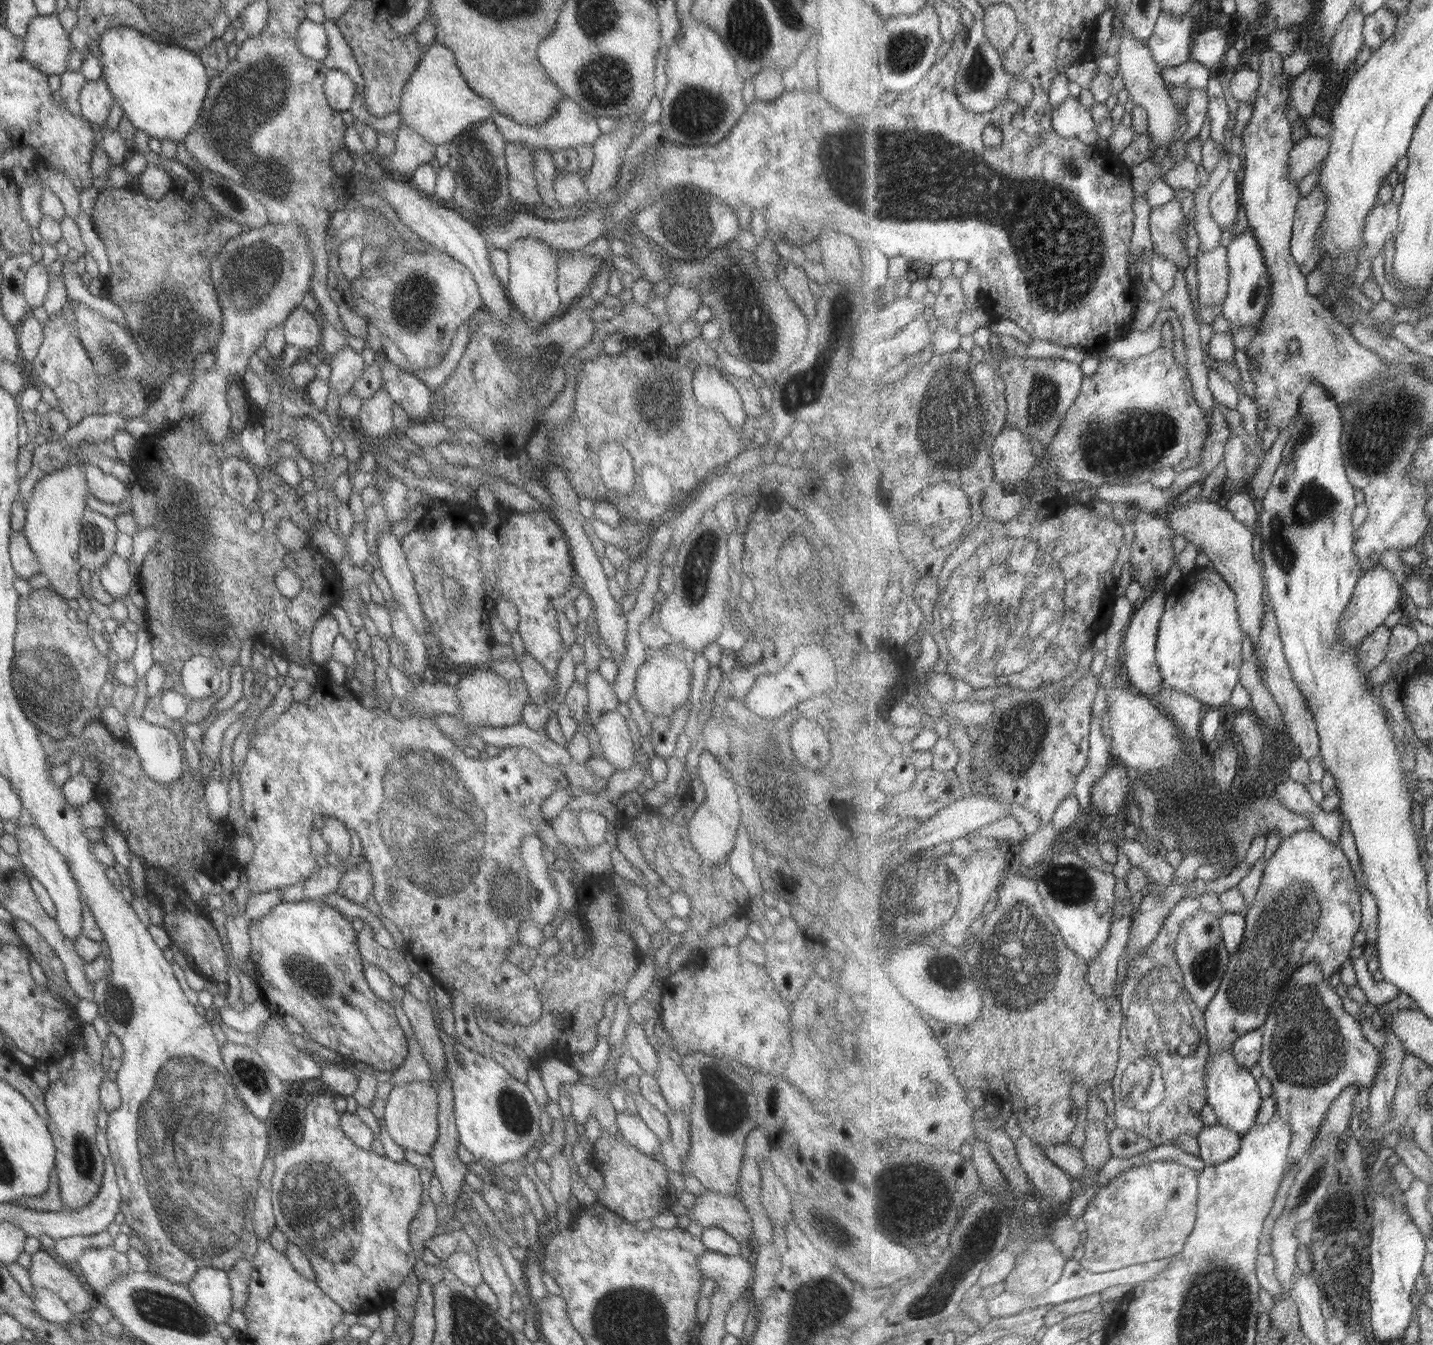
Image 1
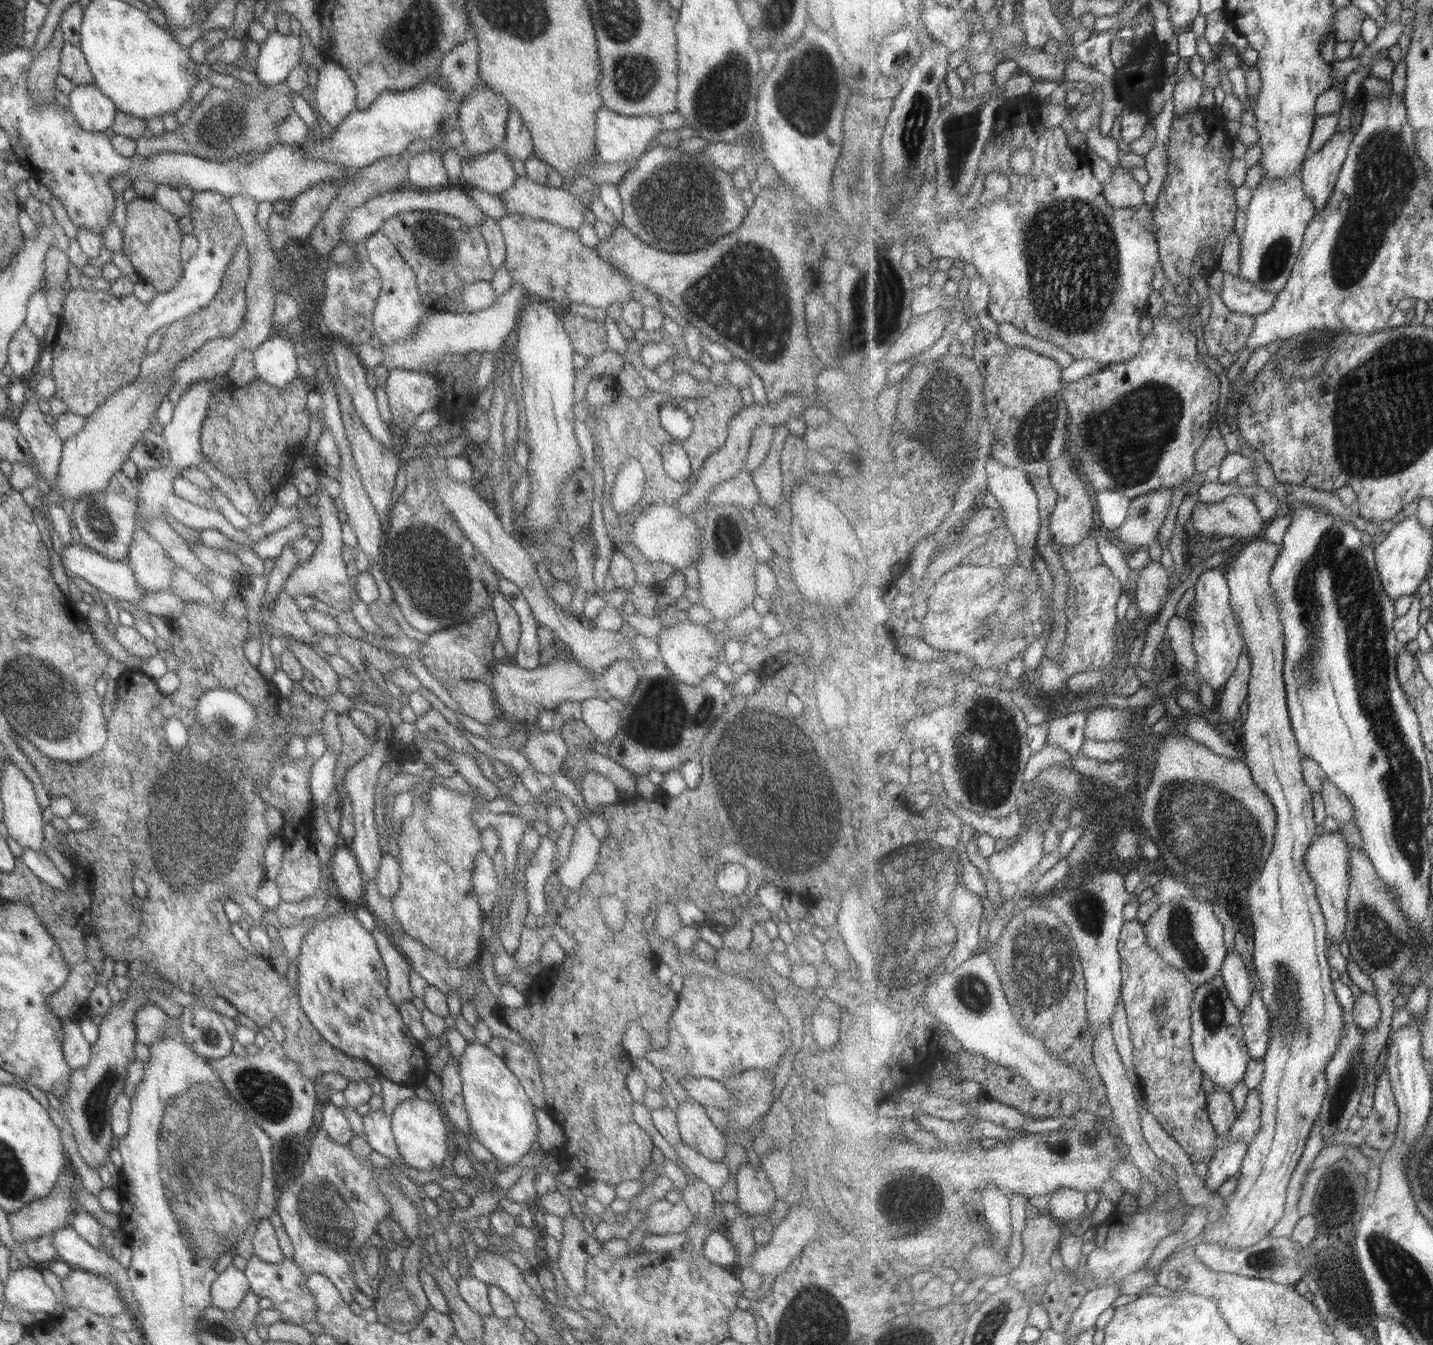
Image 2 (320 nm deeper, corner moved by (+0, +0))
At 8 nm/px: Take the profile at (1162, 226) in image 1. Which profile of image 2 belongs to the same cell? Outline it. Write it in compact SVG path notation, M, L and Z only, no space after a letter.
M1114 169L1110 179L1104 184L1103 194L1112 208L1141 208L1145 206L1144 187L1133 175L1123 169Z

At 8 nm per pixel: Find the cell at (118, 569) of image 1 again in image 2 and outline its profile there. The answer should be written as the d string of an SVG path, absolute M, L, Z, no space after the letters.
M141 528L133 531L127 555L123 558L144 592L169 591L172 578L172 558Z

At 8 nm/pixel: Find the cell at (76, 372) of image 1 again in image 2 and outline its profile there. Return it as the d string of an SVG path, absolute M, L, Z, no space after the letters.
M194 191L189 202L188 217L192 222L192 235L196 240L196 251L187 262L170 291L156 293L153 299L142 303L131 295L113 296L109 291L91 288L68 290L63 307L58 315L58 326L51 346L52 363L49 368L54 380L54 396L65 404L66 412L87 418L103 404L106 398L119 387L128 385L136 378L142 359L147 354L146 342L153 332L159 332L168 324L181 320L199 309L203 309L220 288L223 273L227 268L238 242L242 240L239 222L229 208L228 198L216 192Z

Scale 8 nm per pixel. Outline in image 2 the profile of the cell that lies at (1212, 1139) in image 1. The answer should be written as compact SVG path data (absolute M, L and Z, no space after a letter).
M1214 1084L1213 1092L1208 1094L1208 1111L1216 1132L1222 1136L1231 1130L1238 1117L1231 1092L1225 1090L1221 1085Z

